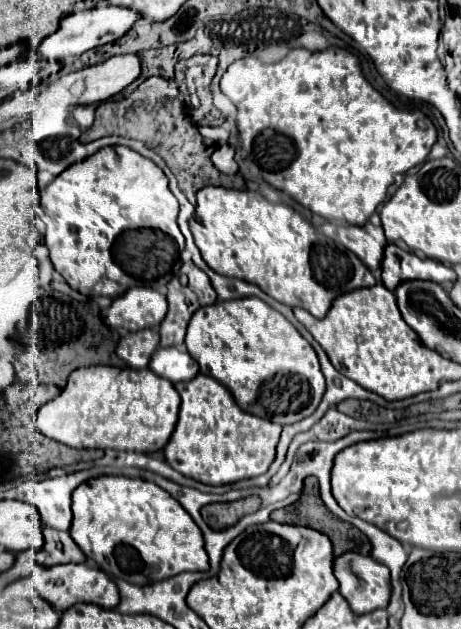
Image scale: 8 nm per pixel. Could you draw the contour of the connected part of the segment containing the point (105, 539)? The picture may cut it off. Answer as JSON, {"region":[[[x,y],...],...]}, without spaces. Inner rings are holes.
{"region":[[[97,477],[73,491],[71,537],[107,575],[135,585],[169,579],[183,571],[207,571],[203,535],[191,515],[159,485],[131,477]]]}

